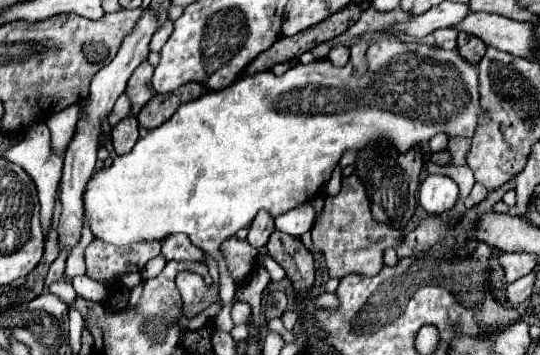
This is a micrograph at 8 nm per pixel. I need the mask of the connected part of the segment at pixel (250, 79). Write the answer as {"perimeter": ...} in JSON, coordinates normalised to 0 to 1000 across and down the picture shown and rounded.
{"perimeter":[[[707,104],[693,127],[681,132],[678,166],[681,166],[681,200],[667,223],[652,217],[652,177],[644,177],[641,189],[619,189],[607,166],[600,166],[600,172],[578,172],[570,183],[548,177],[519,217],[511,217],[504,200],[481,200],[470,211],[456,211],[456,217],[441,223],[433,239],[426,239],[422,251],[385,256],[359,285],[341,290],[337,301],[330,301],[330,313],[319,324],[315,341],[300,346],[296,358],[274,369],[270,386],[256,392],[256,403],[248,408],[248,420],[241,431],[215,437],[200,470],[181,476],[167,499],[159,538],[156,538],[156,628],[163,628],[163,639],[178,673],[189,673],[193,685],[207,685],[207,690],[237,690],[237,685],[263,685],[263,679],[281,685],[281,679],[304,679],[319,656],[344,656],[363,696],[370,696],[385,718],[393,718],[404,741],[406,837],[413,856],[409,879],[400,893],[404,901],[398,907],[402,927],[426,938],[435,918],[426,882],[430,859],[435,854],[433,837],[439,808],[422,766],[417,730],[407,713],[407,690],[422,668],[430,668],[441,645],[463,639],[467,617],[474,611],[474,600],[481,589],[493,589],[493,594],[500,594],[504,611],[511,611],[511,606],[522,606],[522,600],[581,561],[585,544],[593,538],[593,527],[611,504],[611,487],[626,465],[633,431],[644,420],[670,420],[674,408],[711,386],[711,392],[722,392],[737,425],[756,425],[767,408],[785,408],[789,397],[796,397],[815,369],[826,369],[833,386],[844,386],[844,380],[874,386],[874,375],[885,352],[885,324],[893,318],[889,290],[885,290],[885,273],[889,273],[885,268],[885,200],[878,183],[863,177],[848,144],[822,144],[822,138],[793,132],[793,127],[744,121],[741,110],[730,110],[730,104]]]}

